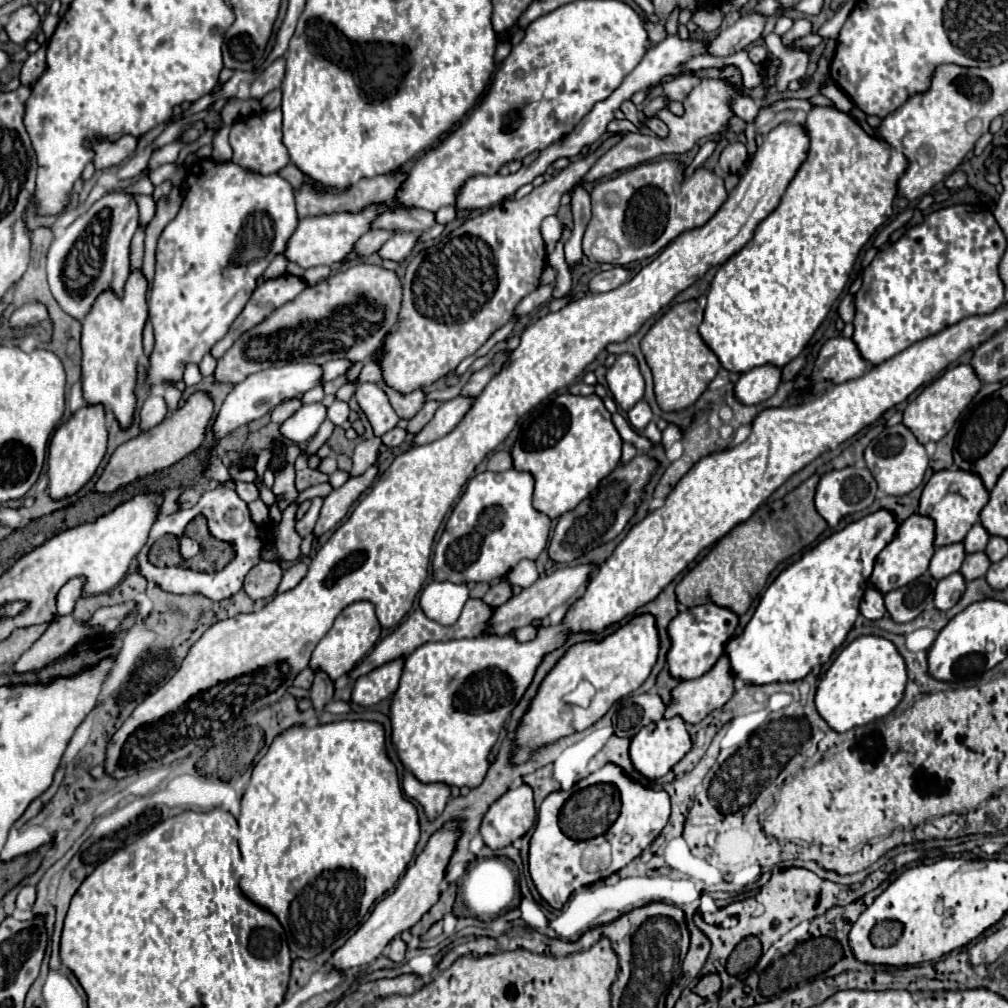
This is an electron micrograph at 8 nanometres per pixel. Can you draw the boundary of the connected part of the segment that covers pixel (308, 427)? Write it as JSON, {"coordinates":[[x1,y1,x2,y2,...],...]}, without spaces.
{"coordinates":[[302,404,290,418,280,424,280,434,294,444,306,444,326,420,324,404]]}

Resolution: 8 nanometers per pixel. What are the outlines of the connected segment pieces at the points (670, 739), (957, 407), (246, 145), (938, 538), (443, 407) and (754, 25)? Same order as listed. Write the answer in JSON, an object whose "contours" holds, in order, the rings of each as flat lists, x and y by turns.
{"contours":[[[678,716,666,720,658,720,658,722,652,722,648,726,644,726,632,740,630,740,630,748,628,748,628,756,630,756,630,762,634,766,636,772,640,772,644,778,648,780,658,780,662,778,676,762,680,762,686,752,692,748,692,740,688,736,688,730,686,730,686,722]],[[958,364,954,368,948,368,940,378,936,378,932,384,928,384,904,410,904,426,910,428,910,432,918,438,920,444,926,442,938,442,946,436,946,432,954,426,956,418,962,414,962,410,972,402,972,398,978,394,982,382,978,380,974,368,970,364]],[[262,110,260,114,252,114,248,118,238,120,232,124,230,130,230,146,234,150,232,162,242,166,244,170,256,172,256,174,276,174,280,172,288,162,288,150,282,144,282,110]],[[940,470,924,486,920,496,920,514,934,520,934,546,962,542,966,532,978,522,980,510,988,502,988,490,976,474,964,470]],[[456,396,452,400,446,400,440,404,440,408,436,410,434,418,424,426,422,432,418,432,414,436,414,444,428,444,434,442,442,436,446,436,448,432,452,432,458,422,464,418,464,414,470,410,470,406,474,404,476,398,466,398,466,396]],[[750,12,742,16,736,24,722,28,716,38,710,44,710,54,712,56,730,56,738,50,744,50,752,42,762,38,762,30,766,24,766,16,760,12]]]}

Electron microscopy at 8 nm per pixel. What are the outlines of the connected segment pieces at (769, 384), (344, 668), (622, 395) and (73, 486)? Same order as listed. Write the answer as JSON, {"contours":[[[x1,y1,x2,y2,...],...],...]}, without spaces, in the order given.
{"contours":[[[758,366,740,376,734,384,734,396,738,402,750,406,768,400,780,386,780,368]],[[354,602,348,608,344,608,340,612,340,616,334,620,334,626,330,628,330,632,318,642,318,646,314,648,312,656,310,656,310,668,312,672,326,672,332,680,340,678,342,674,350,672,378,642,380,638,380,622,374,614,374,606,370,602]],[[620,354,616,358,616,364,606,374,606,382,612,398,626,412,644,396,644,378,632,354]],[[84,406,62,424,50,440,48,450,48,494,52,500,62,500,76,494,96,474,106,454,106,426,102,406]]]}

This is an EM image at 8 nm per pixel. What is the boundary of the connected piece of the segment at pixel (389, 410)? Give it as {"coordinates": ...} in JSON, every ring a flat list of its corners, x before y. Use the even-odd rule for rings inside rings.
{"coordinates":[[374,382,360,384,354,396,356,396,362,412,370,420,376,436,384,436,388,430,392,430,398,424,400,418,394,412,394,408,390,406,384,390,378,384,374,384]]}

